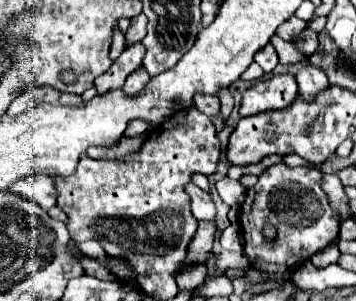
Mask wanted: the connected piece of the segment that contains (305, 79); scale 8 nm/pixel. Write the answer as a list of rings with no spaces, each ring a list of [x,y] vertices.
[[[311,63],[303,65],[295,77],[299,83],[299,93],[303,97],[313,97],[313,93],[319,93],[321,89],[329,87],[329,79],[327,79],[325,71],[315,69]]]

